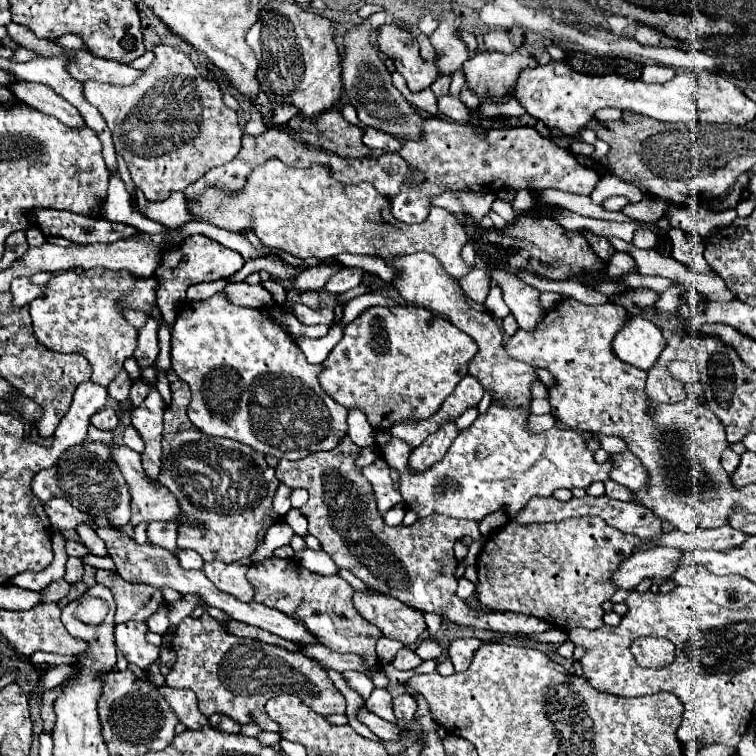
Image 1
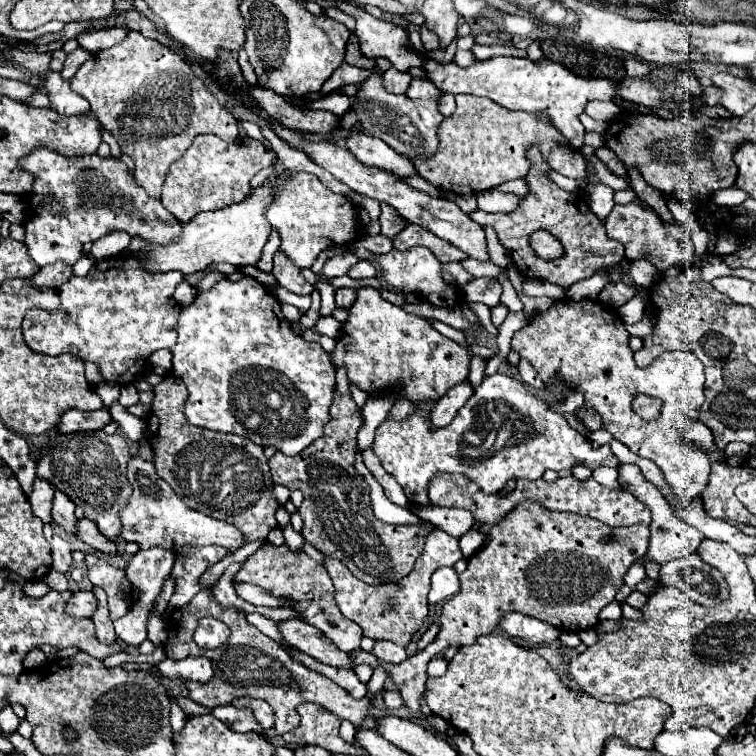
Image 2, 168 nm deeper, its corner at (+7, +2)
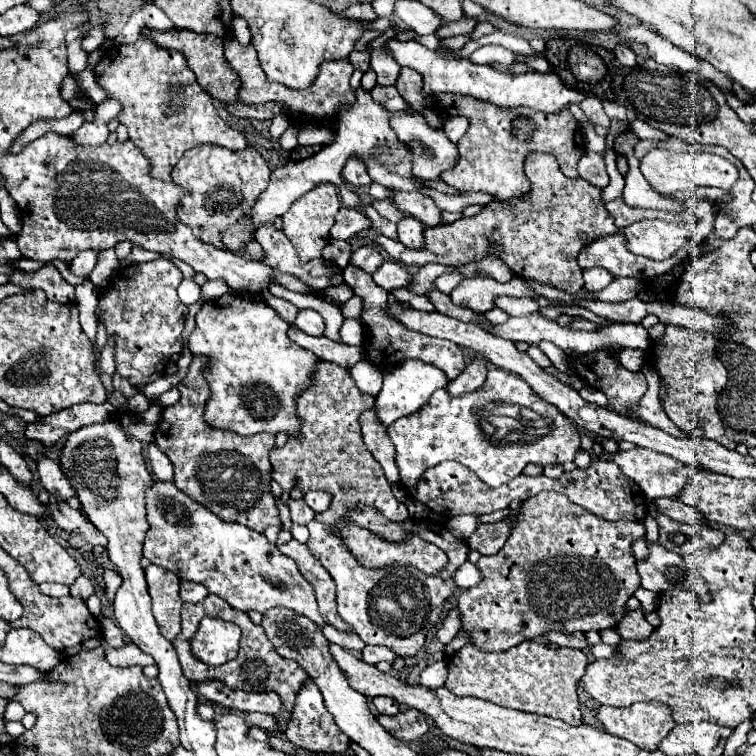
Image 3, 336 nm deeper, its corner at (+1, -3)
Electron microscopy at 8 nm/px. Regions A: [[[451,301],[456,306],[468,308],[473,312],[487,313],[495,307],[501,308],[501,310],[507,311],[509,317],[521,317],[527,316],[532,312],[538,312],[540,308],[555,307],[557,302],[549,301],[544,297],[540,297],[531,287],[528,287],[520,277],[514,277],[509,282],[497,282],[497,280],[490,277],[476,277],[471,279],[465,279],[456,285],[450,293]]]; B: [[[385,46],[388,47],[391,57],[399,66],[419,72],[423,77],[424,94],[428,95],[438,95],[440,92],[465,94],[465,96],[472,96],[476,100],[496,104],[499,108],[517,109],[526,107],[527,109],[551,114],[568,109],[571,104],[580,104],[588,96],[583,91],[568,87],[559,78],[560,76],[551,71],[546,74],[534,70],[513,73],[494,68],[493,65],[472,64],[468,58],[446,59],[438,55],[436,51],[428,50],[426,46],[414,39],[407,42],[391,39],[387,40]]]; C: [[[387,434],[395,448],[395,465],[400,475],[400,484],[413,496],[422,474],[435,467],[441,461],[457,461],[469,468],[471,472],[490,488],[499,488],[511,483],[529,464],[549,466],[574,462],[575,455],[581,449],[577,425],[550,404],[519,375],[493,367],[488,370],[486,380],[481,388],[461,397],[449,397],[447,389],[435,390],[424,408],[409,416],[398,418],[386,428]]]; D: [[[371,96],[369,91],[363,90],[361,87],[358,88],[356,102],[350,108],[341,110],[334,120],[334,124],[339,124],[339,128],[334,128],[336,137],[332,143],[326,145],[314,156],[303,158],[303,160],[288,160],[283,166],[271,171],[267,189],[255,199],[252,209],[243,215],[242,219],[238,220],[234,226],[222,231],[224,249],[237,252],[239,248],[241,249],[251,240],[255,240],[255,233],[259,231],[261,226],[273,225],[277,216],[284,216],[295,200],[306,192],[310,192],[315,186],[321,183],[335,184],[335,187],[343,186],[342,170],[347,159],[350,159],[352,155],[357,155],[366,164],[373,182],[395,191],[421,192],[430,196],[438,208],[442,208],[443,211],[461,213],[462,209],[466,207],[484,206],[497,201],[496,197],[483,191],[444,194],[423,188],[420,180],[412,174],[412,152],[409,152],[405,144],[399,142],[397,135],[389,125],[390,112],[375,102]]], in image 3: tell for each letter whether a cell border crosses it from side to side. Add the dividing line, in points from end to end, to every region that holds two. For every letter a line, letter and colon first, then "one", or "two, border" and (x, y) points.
A: two, border (495, 306), (494, 301), (498, 297), (507, 295), (532, 297), (540, 307)
B: one
C: one
D: one

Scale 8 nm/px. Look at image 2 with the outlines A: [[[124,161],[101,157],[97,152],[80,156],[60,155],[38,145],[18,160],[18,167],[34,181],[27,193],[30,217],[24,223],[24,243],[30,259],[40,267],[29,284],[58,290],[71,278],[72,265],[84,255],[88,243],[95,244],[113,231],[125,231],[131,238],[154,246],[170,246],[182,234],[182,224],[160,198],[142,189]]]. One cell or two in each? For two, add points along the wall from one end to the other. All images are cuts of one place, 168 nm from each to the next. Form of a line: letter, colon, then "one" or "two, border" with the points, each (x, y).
A: two, border (71, 265), (63, 259), (58, 259), (40, 267)

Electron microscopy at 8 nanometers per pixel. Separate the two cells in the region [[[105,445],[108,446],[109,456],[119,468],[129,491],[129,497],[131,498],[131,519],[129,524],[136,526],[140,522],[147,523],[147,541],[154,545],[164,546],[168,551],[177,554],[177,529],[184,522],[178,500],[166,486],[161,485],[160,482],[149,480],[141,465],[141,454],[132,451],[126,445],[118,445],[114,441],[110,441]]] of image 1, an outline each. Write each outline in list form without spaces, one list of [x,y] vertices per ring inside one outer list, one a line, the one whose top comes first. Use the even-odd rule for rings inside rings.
[[[110,441],[105,445],[108,446],[109,456],[119,468],[129,491],[129,497],[131,498],[131,519],[129,524],[136,526],[140,522],[150,524],[152,521],[176,521],[177,526],[183,524],[184,519],[178,500],[166,486],[161,485],[160,482],[149,480],[141,465],[141,454],[132,451],[126,445],[118,445],[114,441]]]
[[[152,521],[147,524],[147,541],[154,545],[164,546],[168,551],[177,554],[177,529],[176,521]]]

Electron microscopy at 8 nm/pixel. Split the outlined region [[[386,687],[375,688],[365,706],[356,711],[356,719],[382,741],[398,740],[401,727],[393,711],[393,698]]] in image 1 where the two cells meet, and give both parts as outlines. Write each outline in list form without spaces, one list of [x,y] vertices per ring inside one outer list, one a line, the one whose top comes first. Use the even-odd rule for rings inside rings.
[[[386,687],[375,688],[368,700],[365,701],[365,707],[376,713],[381,719],[397,724],[398,719],[393,711],[393,698],[388,691]]]
[[[365,706],[360,707],[356,711],[355,718],[368,727],[374,735],[378,736],[381,742],[398,740],[401,736],[402,729],[398,724],[381,719],[376,713],[369,711]]]

